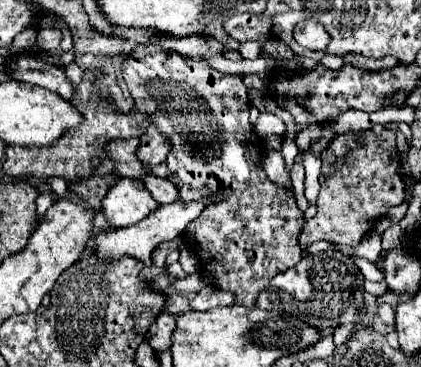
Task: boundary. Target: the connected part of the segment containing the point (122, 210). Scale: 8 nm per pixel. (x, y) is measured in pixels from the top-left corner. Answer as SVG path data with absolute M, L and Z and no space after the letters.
M121 178L103 200L103 214L107 216L109 224L117 228L137 224L157 208L159 204L153 200L143 182L129 178Z

